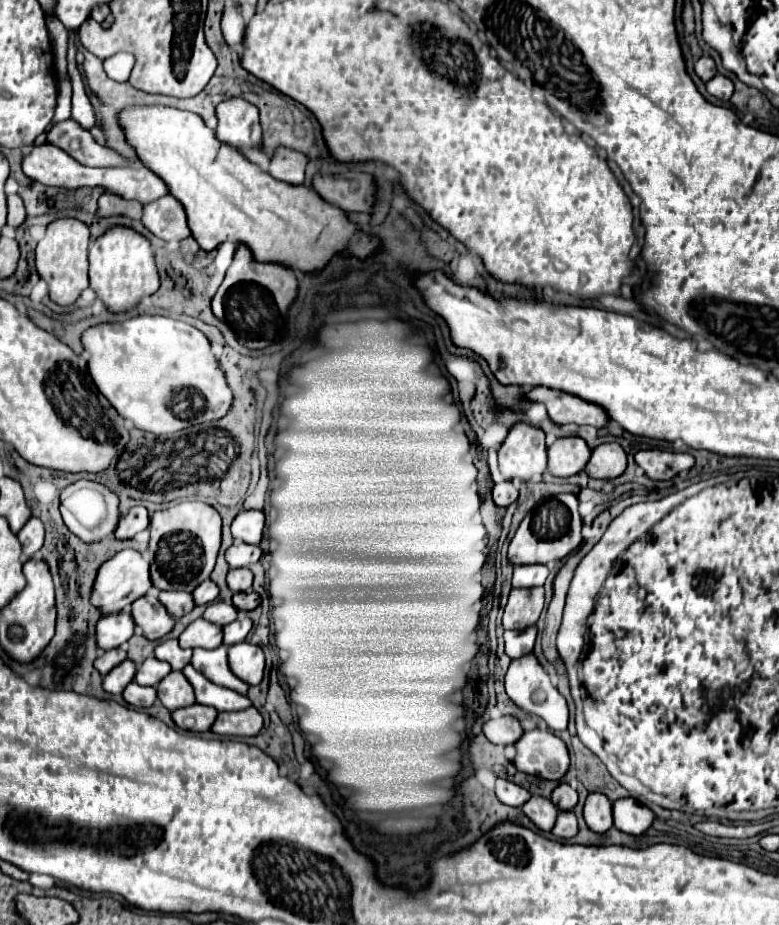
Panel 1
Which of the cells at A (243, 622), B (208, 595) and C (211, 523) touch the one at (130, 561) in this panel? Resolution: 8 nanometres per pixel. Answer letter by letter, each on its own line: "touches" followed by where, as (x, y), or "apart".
A: apart
B: apart
C: touches (149, 576)

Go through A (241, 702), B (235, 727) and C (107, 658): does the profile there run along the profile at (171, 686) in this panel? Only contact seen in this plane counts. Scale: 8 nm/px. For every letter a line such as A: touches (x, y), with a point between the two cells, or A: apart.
A: touches (190, 684)
B: apart
C: apart

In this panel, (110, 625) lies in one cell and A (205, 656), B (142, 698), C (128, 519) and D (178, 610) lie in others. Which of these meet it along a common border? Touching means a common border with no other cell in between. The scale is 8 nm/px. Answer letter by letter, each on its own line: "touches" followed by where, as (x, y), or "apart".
A: apart
B: apart
C: apart
D: apart

